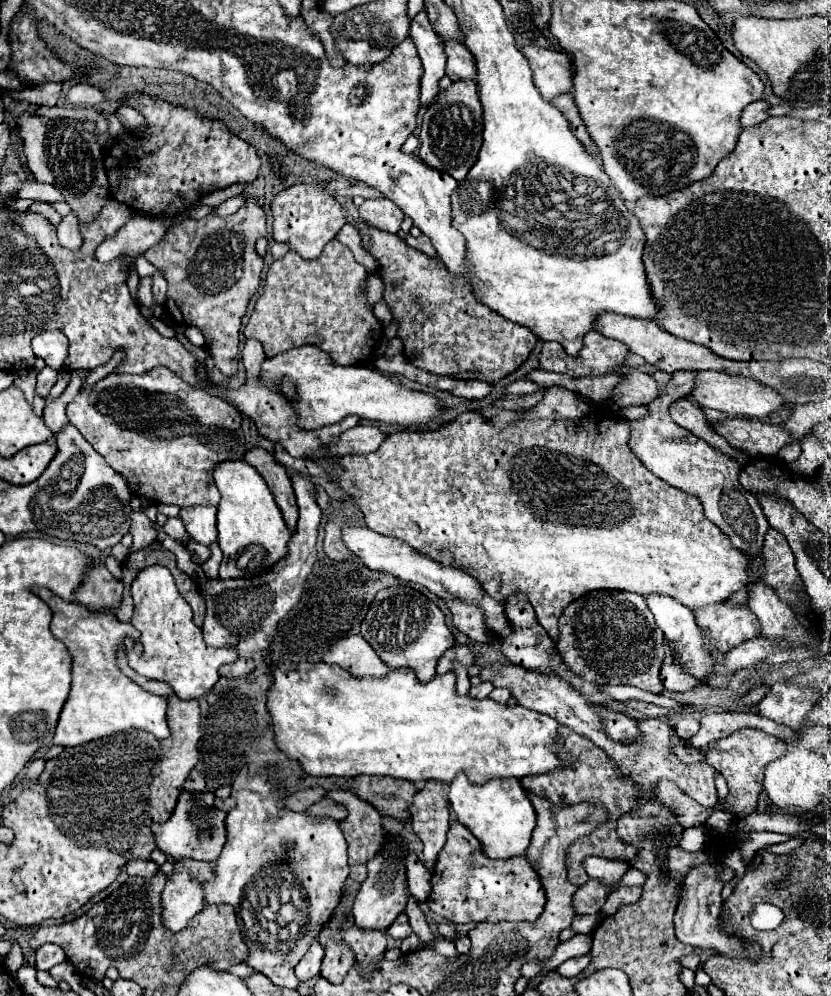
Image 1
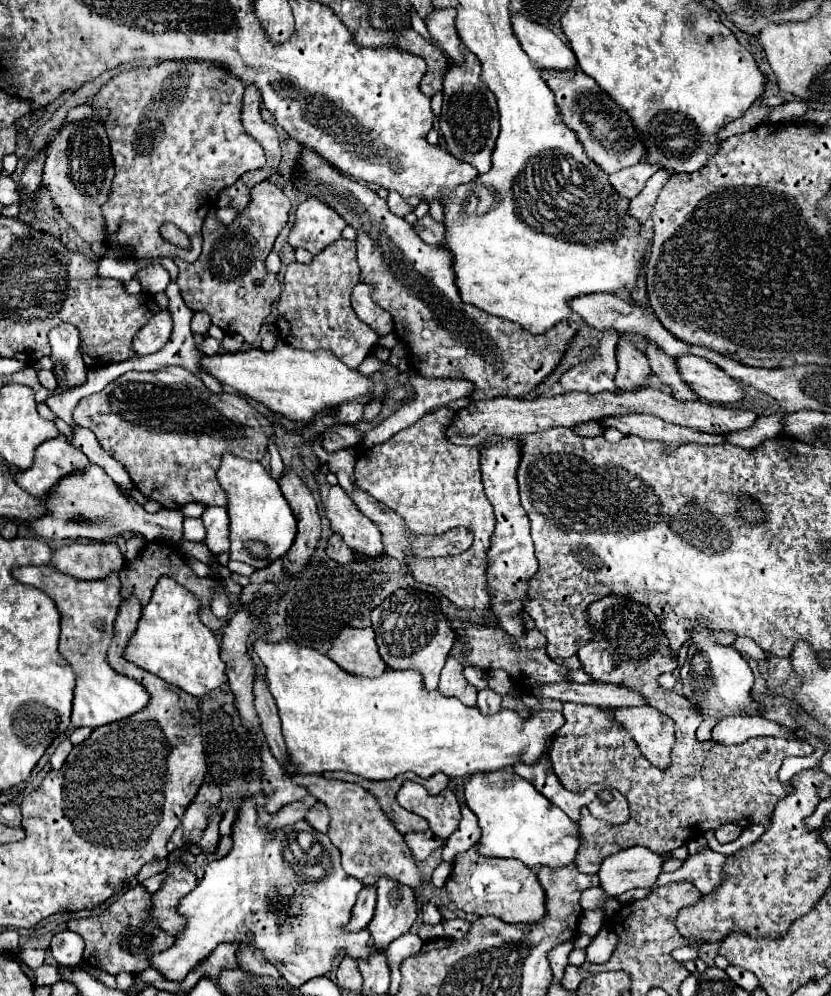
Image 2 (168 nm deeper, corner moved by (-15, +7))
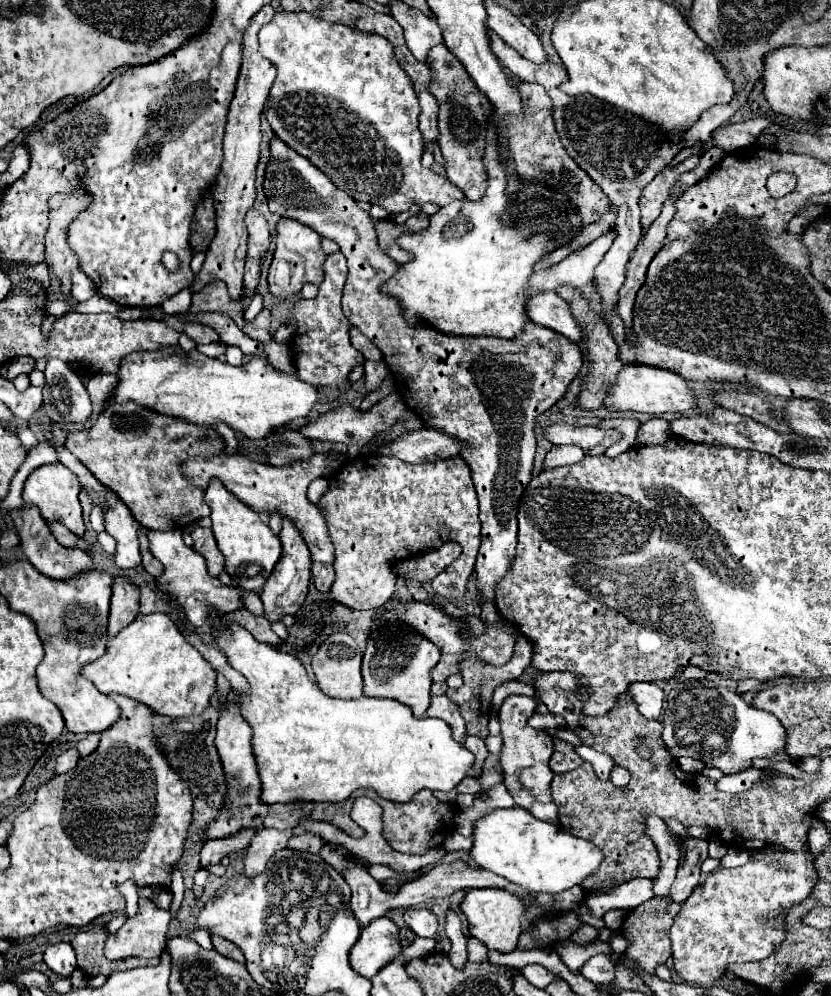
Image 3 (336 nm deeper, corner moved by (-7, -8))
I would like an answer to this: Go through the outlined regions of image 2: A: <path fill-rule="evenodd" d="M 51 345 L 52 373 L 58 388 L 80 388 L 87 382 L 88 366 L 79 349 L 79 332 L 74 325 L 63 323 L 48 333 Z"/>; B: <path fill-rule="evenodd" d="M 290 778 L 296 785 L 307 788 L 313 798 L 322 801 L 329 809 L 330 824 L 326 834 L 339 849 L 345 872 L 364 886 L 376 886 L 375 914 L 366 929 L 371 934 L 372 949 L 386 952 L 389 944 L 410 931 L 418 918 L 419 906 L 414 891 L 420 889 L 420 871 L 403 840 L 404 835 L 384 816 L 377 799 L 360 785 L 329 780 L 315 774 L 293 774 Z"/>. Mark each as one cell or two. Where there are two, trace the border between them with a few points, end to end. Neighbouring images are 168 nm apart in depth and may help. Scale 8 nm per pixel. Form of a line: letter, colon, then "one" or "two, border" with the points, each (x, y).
A: one
B: two, border (376, 885), (380, 878), (386, 877), (407, 884), (414, 890)

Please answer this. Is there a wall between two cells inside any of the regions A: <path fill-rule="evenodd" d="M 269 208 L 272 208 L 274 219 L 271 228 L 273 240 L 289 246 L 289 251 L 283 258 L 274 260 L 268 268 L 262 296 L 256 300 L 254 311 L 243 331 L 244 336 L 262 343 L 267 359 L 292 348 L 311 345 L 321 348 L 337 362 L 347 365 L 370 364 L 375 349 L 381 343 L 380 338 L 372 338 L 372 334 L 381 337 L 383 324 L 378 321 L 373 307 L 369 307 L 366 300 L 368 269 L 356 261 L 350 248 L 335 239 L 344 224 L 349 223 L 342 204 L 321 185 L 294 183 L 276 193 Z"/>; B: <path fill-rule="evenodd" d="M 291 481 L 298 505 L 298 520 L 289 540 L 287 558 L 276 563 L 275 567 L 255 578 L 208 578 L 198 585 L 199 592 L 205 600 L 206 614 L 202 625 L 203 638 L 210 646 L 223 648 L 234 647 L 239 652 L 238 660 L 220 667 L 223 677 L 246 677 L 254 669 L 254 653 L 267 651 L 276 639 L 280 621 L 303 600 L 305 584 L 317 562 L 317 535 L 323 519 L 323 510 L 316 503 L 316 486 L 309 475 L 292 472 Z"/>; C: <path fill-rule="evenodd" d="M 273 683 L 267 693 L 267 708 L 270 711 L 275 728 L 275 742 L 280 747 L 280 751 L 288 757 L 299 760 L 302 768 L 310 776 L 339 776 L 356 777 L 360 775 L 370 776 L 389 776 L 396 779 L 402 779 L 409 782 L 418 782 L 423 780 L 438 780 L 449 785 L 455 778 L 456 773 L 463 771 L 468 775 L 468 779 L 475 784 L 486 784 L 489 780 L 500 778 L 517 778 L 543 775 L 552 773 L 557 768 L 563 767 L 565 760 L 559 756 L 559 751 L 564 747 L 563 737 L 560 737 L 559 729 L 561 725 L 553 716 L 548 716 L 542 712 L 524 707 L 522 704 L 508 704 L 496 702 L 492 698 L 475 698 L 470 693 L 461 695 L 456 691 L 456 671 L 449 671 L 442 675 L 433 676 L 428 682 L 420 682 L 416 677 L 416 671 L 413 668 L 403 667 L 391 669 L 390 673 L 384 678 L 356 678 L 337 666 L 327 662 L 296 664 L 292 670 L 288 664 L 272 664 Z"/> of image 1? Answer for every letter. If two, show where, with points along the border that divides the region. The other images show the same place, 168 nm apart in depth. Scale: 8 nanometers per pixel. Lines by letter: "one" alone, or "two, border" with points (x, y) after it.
A: two, border (334, 239), (323, 248), (318, 256), (311, 259), (301, 257), (295, 251), (289, 251)
B: one
C: one

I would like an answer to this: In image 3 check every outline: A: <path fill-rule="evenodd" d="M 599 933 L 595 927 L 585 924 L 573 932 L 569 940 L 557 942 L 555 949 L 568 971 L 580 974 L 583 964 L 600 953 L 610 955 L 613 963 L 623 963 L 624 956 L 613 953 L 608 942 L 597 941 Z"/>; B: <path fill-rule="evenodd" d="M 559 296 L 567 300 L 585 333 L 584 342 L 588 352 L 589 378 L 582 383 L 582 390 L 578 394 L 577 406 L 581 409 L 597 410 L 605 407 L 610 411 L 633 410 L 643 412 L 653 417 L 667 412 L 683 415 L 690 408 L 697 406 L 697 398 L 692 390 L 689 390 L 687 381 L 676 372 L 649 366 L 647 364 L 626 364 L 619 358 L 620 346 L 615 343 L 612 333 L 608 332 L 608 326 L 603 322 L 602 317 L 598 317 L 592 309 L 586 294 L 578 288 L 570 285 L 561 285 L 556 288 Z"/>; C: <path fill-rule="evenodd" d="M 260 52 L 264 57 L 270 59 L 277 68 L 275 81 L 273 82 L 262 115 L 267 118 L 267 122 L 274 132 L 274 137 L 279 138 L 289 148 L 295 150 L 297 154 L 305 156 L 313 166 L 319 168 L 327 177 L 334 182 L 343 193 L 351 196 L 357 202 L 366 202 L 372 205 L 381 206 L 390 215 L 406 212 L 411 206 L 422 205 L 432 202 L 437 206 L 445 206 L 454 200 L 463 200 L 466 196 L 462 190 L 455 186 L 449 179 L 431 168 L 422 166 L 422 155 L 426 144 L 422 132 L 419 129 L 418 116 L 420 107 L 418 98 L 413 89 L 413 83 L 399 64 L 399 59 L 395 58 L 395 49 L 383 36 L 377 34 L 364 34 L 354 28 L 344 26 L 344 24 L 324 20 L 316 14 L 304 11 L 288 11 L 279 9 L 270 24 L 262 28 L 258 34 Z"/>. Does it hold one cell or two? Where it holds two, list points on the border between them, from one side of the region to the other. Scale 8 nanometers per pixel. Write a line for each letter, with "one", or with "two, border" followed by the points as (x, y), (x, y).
A: two, border (569, 940), (579, 945), (596, 940)
B: two, border (626, 365), (618, 372), (615, 382), (604, 398), (604, 406)
C: one

